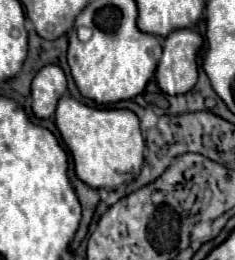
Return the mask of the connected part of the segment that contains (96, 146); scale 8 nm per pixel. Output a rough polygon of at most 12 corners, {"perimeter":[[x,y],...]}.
{"perimeter":[[71,96],[55,124],[75,174],[117,188],[143,166],[131,110],[91,108]]}

